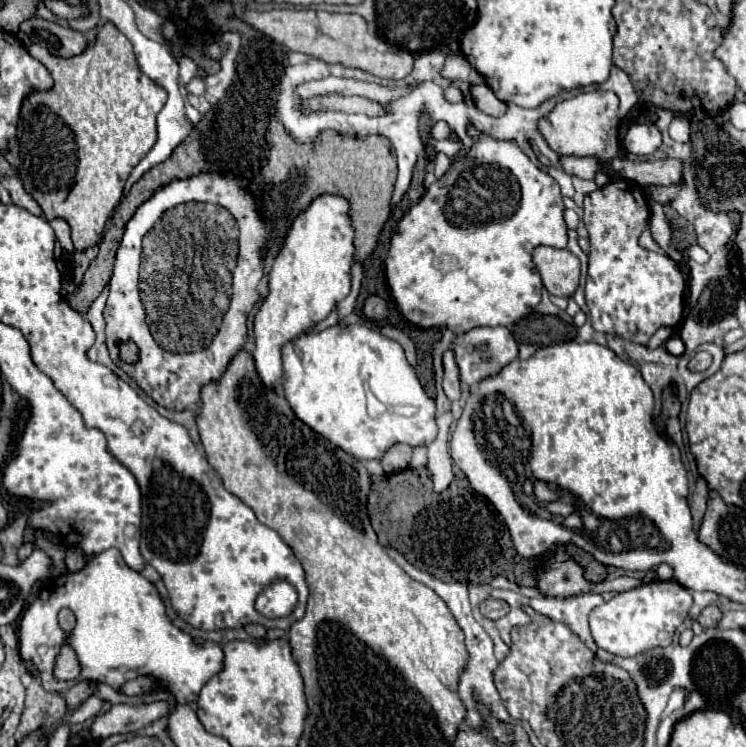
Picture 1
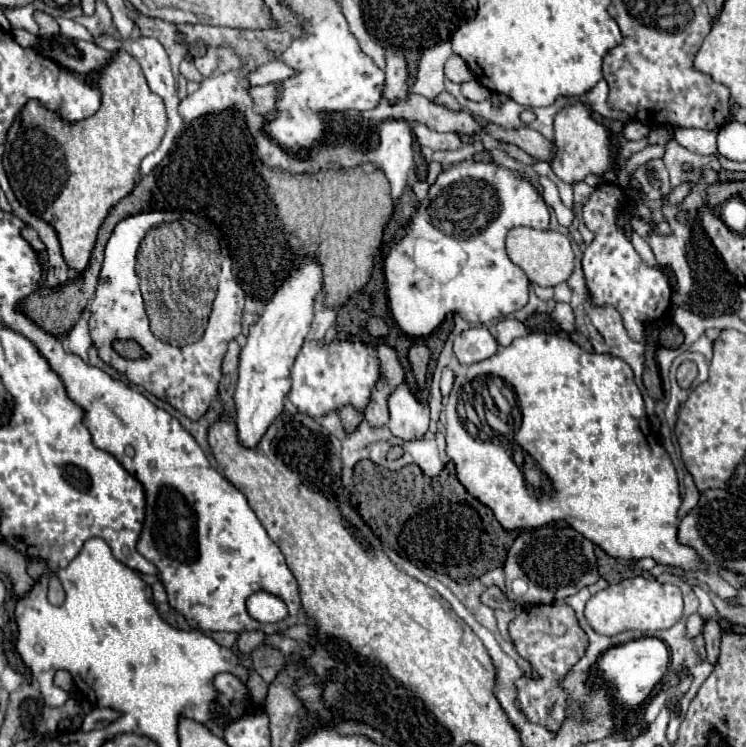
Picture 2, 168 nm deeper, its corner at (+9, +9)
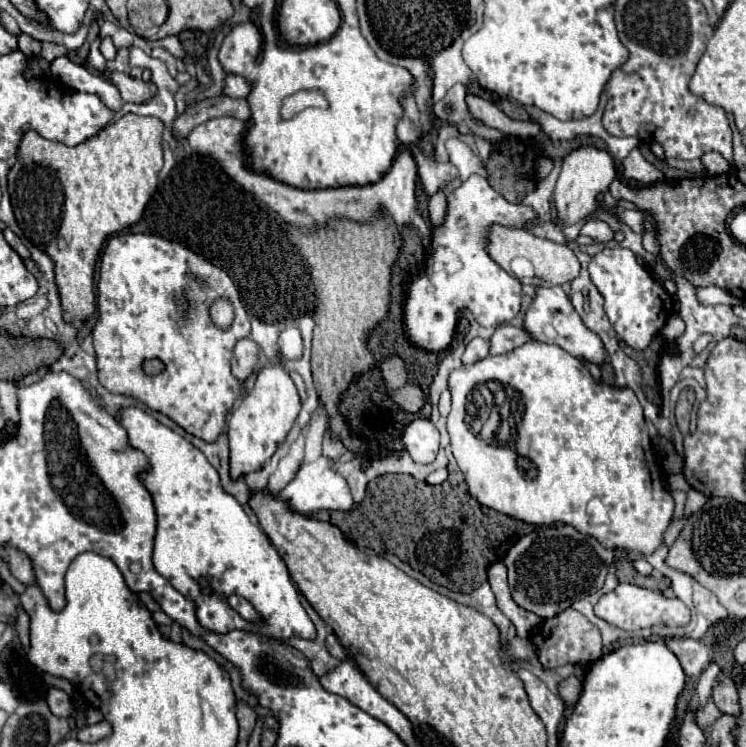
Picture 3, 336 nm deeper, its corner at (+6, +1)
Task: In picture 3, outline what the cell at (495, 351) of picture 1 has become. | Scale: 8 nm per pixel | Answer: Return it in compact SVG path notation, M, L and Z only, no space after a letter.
M477 337L477 339L469 341L469 345L463 353L463 363L475 363L475 361L487 357L487 355L489 355L489 341Z

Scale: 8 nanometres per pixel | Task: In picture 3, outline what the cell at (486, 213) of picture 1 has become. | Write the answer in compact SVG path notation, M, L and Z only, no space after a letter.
M471 175L447 195L447 217L441 227L433 229L425 269L407 285L405 325L413 343L427 351L447 349L454 337L457 313L461 309L471 309L477 323L483 327L501 325L519 313L521 283L487 257L487 251L483 249L483 233L487 233L485 225L493 223L531 227L533 219L535 211L531 207L509 203L481 175Z

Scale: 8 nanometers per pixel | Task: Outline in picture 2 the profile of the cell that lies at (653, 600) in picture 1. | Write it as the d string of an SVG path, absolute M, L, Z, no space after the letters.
M632 577L622 583L610 585L598 591L586 603L584 615L590 627L600 635L618 635L624 631L660 631L672 627L682 617L682 591L672 583L660 583L656 579Z

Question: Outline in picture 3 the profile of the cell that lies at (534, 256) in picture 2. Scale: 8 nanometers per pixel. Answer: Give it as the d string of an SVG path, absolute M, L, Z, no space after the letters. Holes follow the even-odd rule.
M491 225L487 233L487 253L507 273L511 273L521 283L529 283L533 287L563 285L567 281L573 281L579 275L579 261L569 247L557 245L547 239L539 239L531 235L527 229ZM524 263L529 263L531 266L524 266Z

